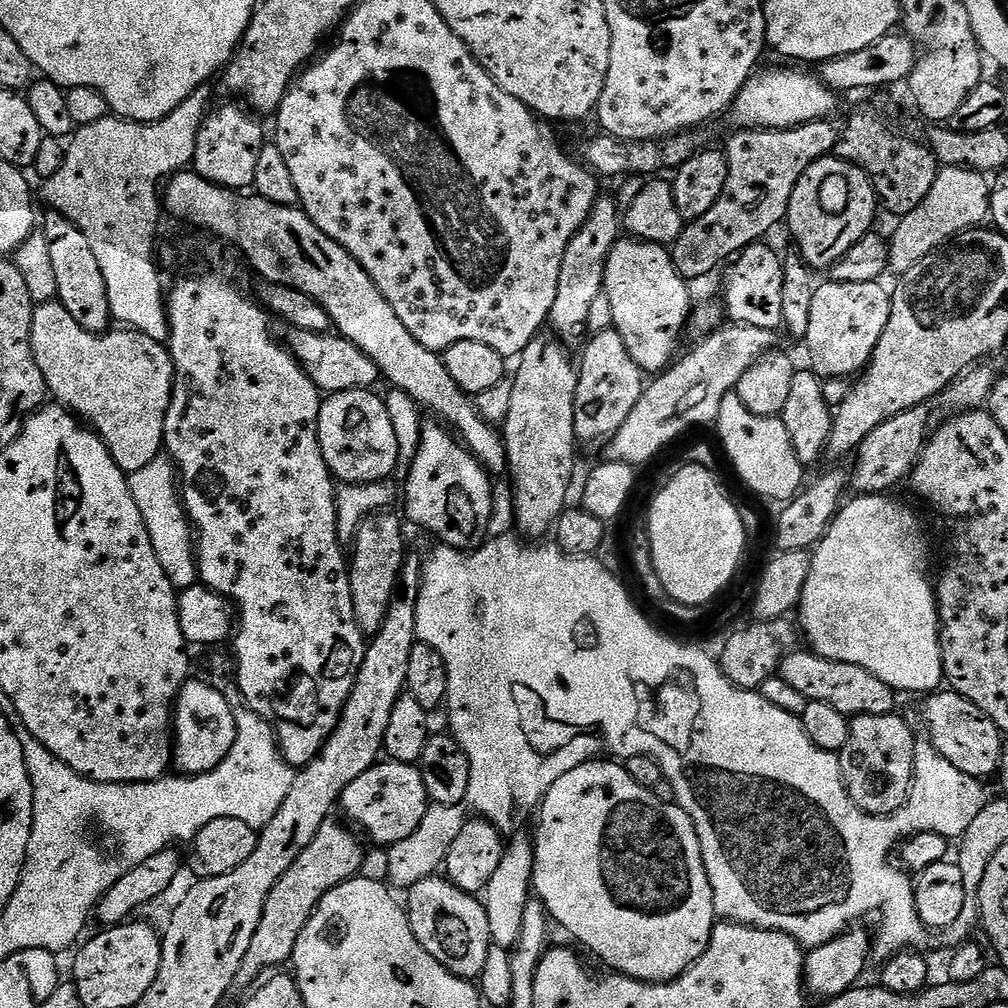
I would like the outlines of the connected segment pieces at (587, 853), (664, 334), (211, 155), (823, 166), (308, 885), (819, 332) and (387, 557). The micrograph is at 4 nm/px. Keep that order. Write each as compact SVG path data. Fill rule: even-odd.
M608 758L588 760L574 770L562 774L562 778L558 778L558 782L554 782L554 786L550 786L550 790L544 795L538 811L540 811L540 825L536 828L536 836L534 835L536 857L532 867L531 887L544 904L544 911L549 917L555 923L557 920L577 940L575 943L581 949L589 948L602 963L609 964L612 967L609 969L613 973L629 976L635 980L645 980L647 984L666 984L680 979L680 975L704 953L710 942L712 929L718 923L710 878L702 862L702 846L698 842L698 834L694 830L691 818L681 810L679 804L660 802L651 788L638 786L638 782L634 782L634 778L626 774L623 763L613 762Z
M621 238L603 260L602 294L610 298L614 313L612 327L620 335L622 342L626 342L630 358L638 362L641 372L659 374L677 359L681 351L680 335L684 328L686 332L689 327L694 311L688 288L689 281L678 274L672 253L663 244Z
M236 104L213 107L204 117L204 124L198 130L191 167L212 184L233 190L248 190L255 185L259 152L264 149L266 137L263 126L256 121L259 119L247 107Z
M835 154L824 156L798 178L790 206L786 228L796 239L795 251L812 270L831 269L833 264L862 237L873 231L878 201L870 178L858 166L840 159Z
M330 818L325 824L318 826L318 834L314 834L314 842L310 842L310 846L306 846L306 850L298 854L294 866L290 866L290 870L286 870L286 874L278 878L274 890L270 890L266 898L262 922L258 922L258 930L254 938L250 938L246 958L242 958L242 966L232 983L233 993L244 994L255 989L265 974L276 970L271 968L276 968L279 964L287 965L294 954L294 946L298 946L298 934L306 930L306 922L310 922L322 898L326 898L326 894L330 894L334 886L361 875L360 867L364 864L361 837L347 823L337 820Z
M832 280L813 290L810 324L803 343L808 344L811 371L821 378L850 378L867 365L886 322L890 322L891 291L880 282L838 282Z
M387 510L373 512L371 516L360 521L351 544L348 577L350 594L354 598L354 618L365 637L371 638L376 635L386 618L386 610L390 606L396 585L400 582L400 572L404 568L406 549L404 536L400 533L399 518Z

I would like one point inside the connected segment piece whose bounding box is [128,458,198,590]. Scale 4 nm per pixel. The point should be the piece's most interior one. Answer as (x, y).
(155, 487)

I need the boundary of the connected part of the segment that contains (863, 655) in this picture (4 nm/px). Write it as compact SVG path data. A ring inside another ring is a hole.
M888 494L878 496L857 495L856 500L849 499L832 519L832 525L828 532L821 538L811 553L812 565L810 566L810 578L806 578L806 586L802 590L802 596L798 605L798 628L801 633L808 635L807 647L822 658L830 658L838 662L854 662L854 666L862 666L862 670L870 670L886 682L886 686L896 689L897 693L924 692L931 694L945 683L944 663L942 662L942 650L940 649L940 612L936 609L936 593L931 579L924 577L920 564L928 560L928 544L924 541L924 532L920 529L920 520L900 500L891 500Z

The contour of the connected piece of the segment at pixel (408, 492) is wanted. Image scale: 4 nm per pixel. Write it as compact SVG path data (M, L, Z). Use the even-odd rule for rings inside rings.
M425 423L419 429L419 448L409 467L408 479L402 484L404 504L408 507L409 518L430 535L437 536L440 544L475 550L489 535L493 477L485 472L484 465L476 461L463 443L443 423L440 424Z

